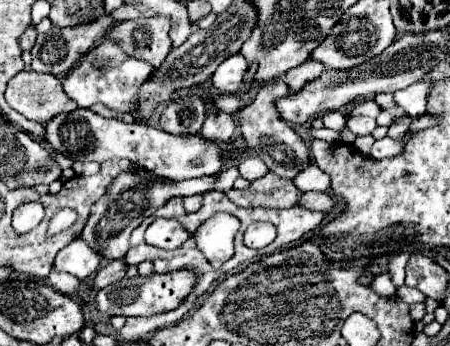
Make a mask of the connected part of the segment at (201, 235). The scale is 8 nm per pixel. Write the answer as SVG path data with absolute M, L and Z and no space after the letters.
M224 212L216 213L212 219L199 227L193 238L210 265L218 269L234 253L234 237L240 227L238 219Z

